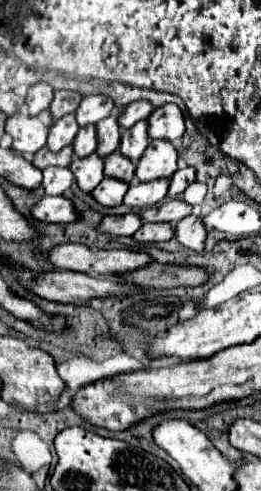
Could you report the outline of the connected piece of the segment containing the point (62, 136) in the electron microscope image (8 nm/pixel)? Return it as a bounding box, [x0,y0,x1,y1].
[46,114,80,152]

